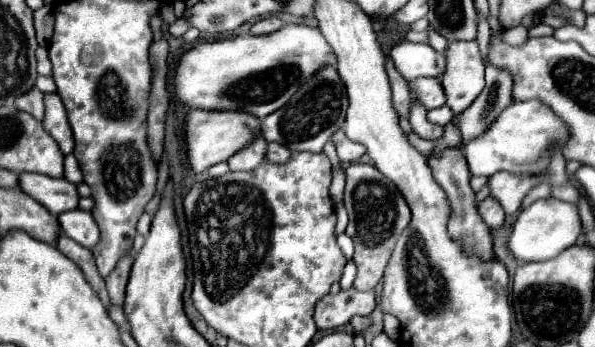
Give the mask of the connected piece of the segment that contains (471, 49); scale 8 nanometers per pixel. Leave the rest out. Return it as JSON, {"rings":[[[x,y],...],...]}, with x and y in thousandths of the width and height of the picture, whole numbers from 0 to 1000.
{"rings":[[[758,121],[748,144],[748,207],[741,213],[741,248],[751,282],[751,305],[761,329],[778,323],[815,254],[815,190],[802,121]]]}

